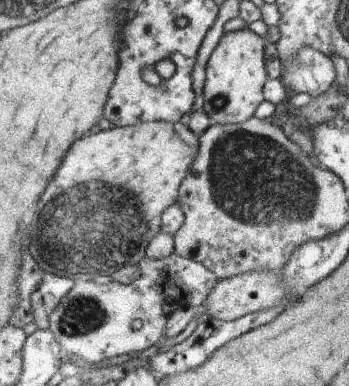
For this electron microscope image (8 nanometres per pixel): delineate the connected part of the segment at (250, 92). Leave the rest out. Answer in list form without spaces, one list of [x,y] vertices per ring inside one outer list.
[[[244,28],[225,33],[211,53],[205,68],[204,108],[214,124],[240,125],[254,117],[265,101],[264,87],[269,81],[266,73],[266,45],[268,42]]]

